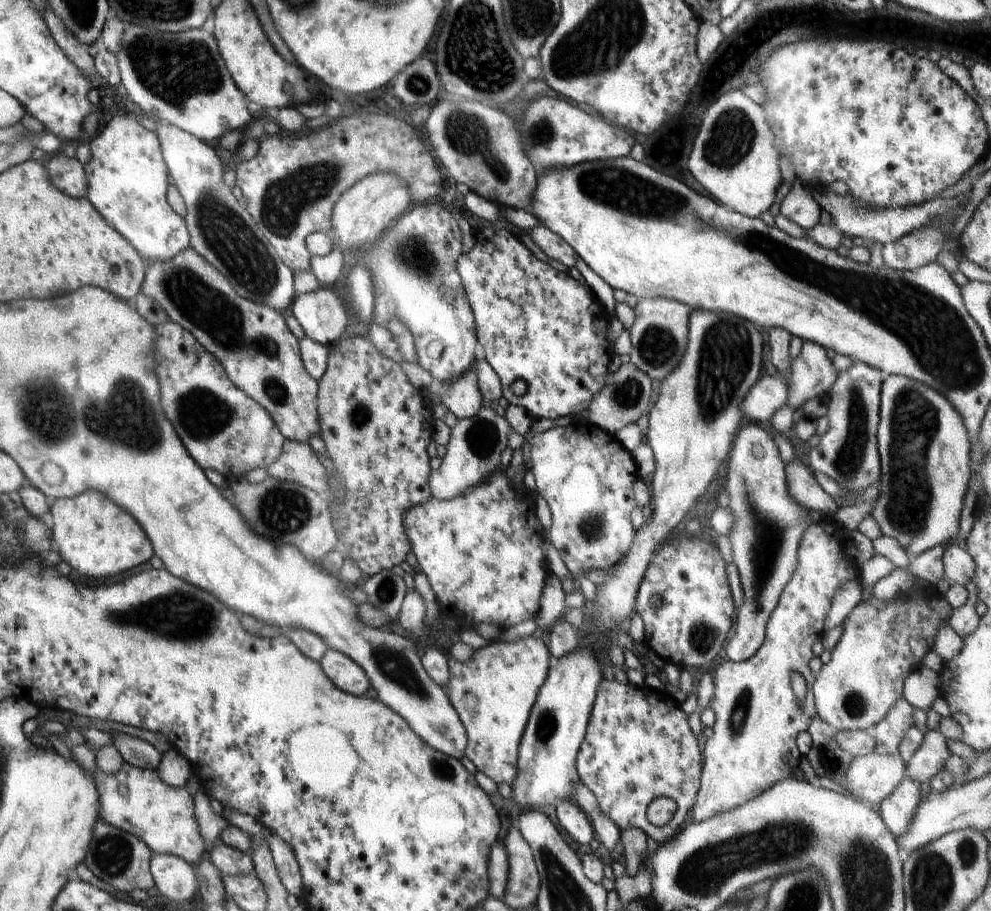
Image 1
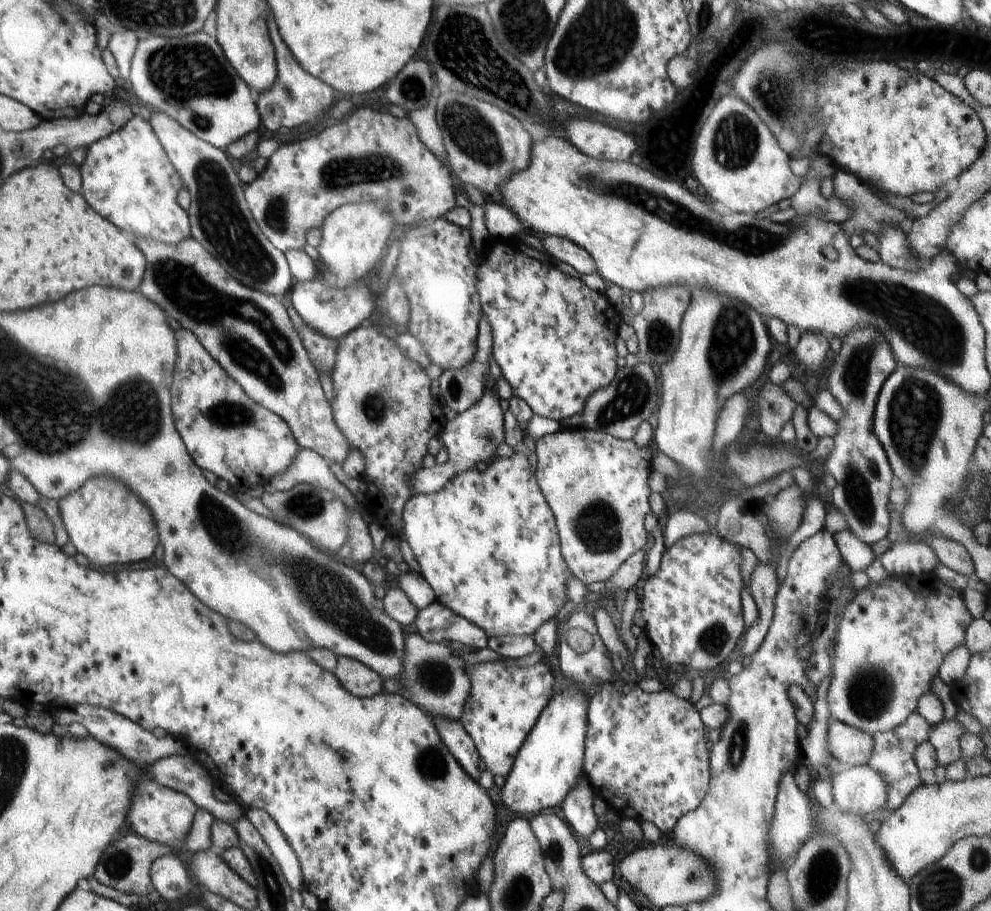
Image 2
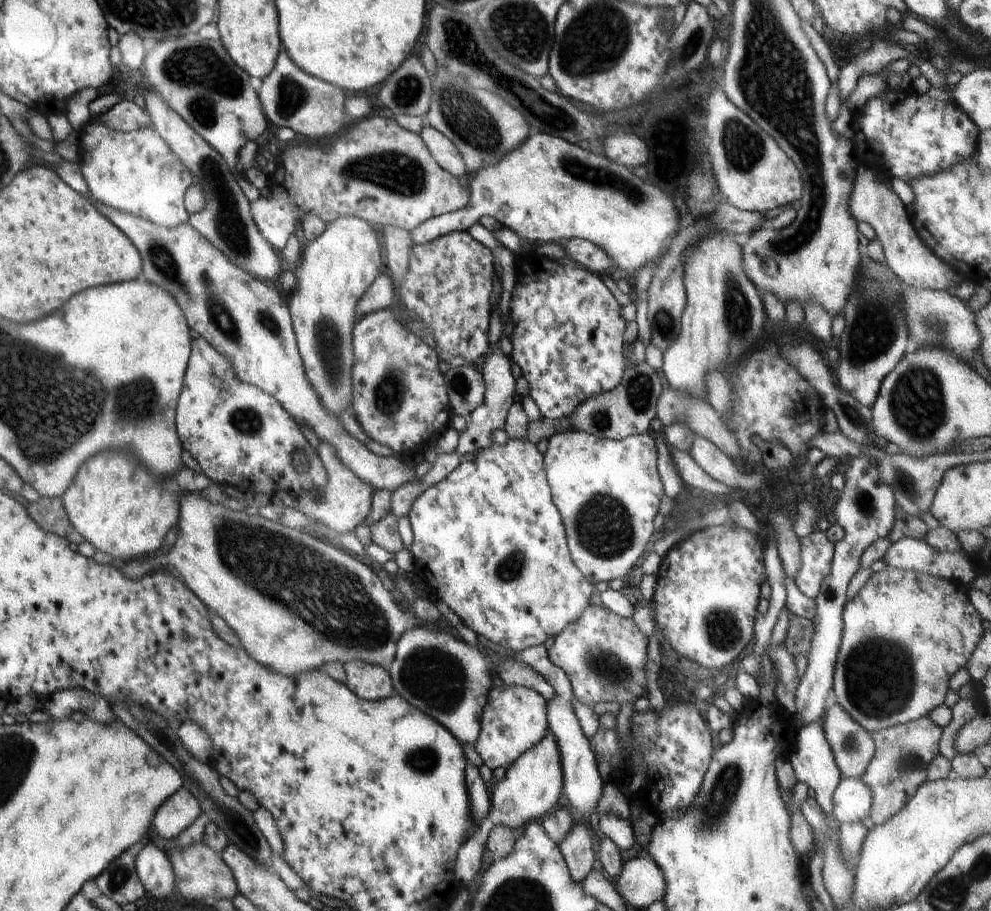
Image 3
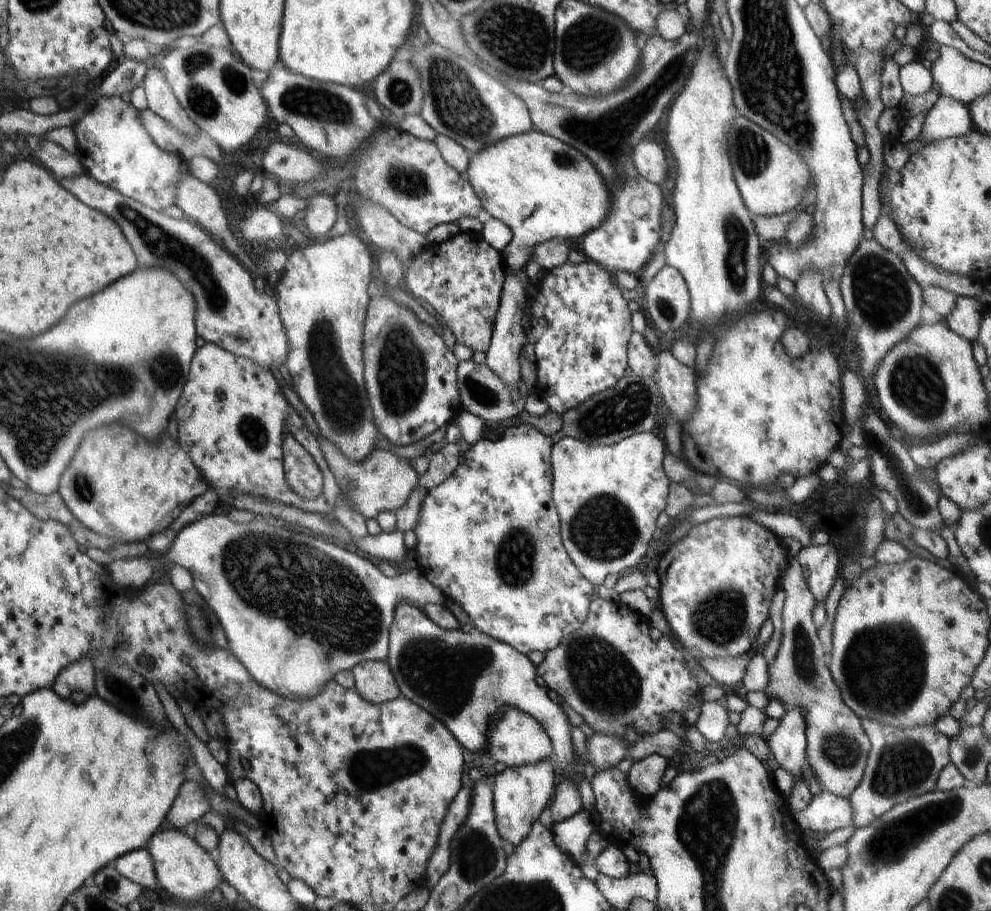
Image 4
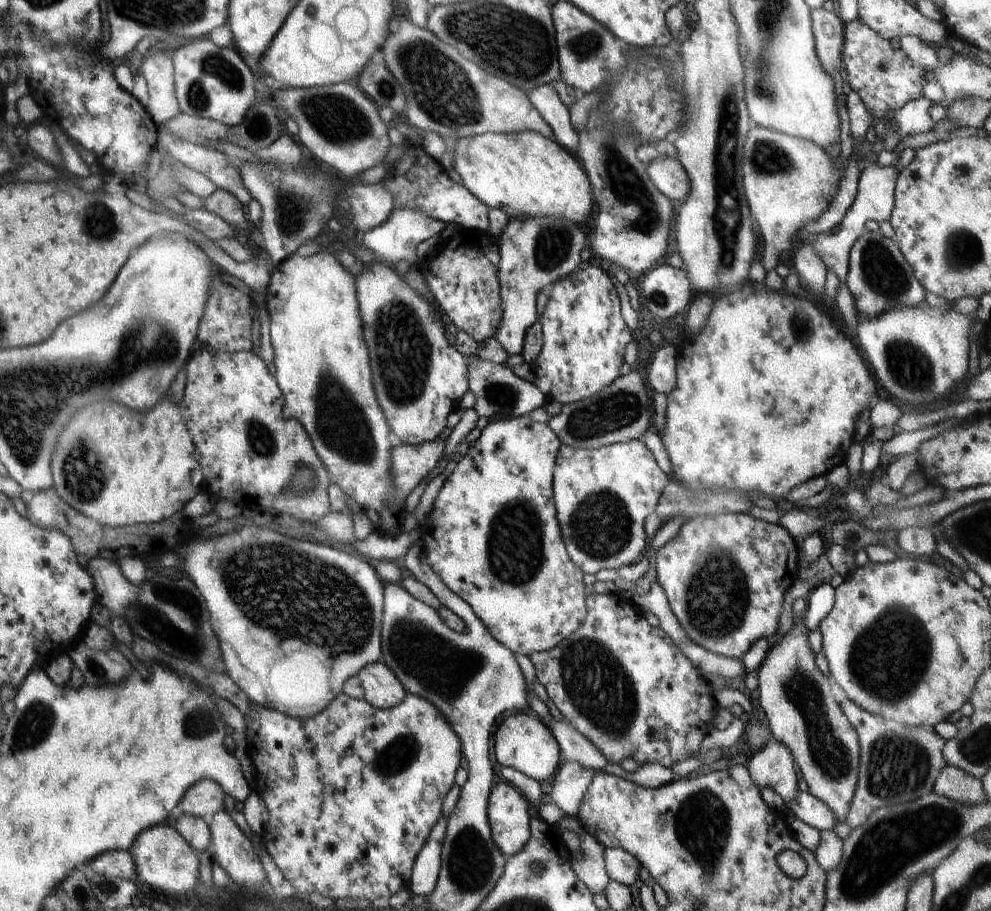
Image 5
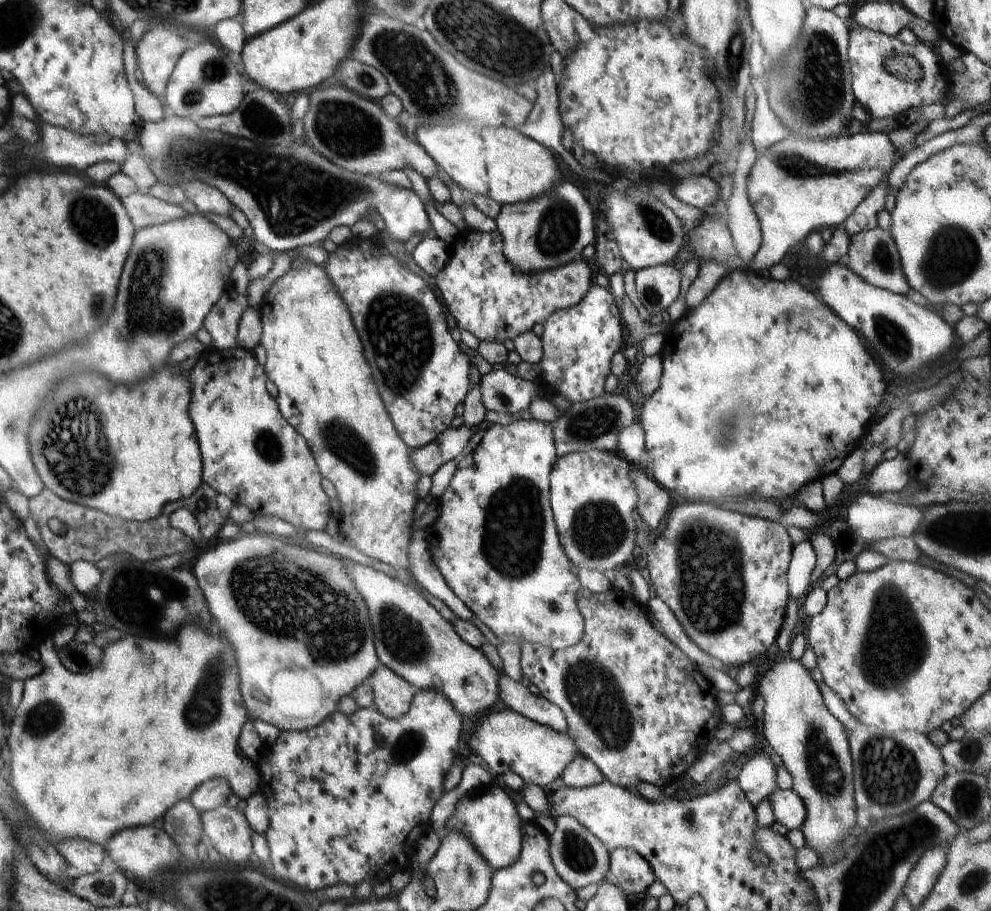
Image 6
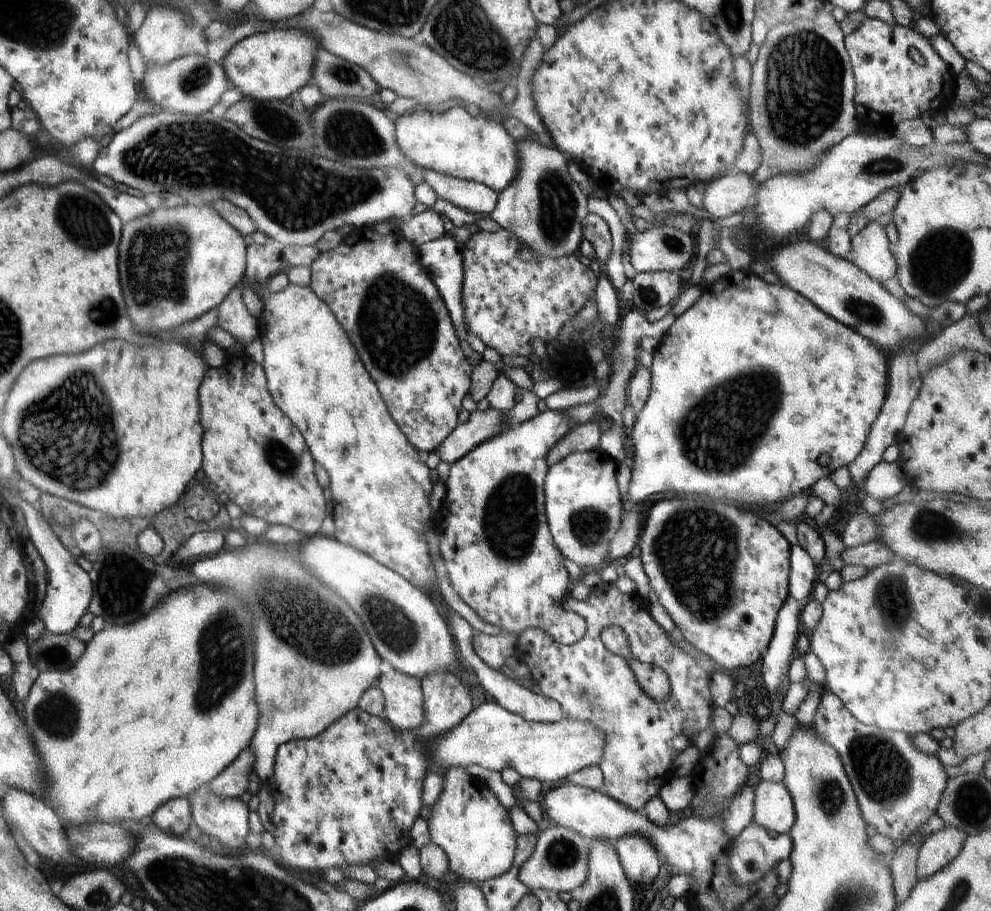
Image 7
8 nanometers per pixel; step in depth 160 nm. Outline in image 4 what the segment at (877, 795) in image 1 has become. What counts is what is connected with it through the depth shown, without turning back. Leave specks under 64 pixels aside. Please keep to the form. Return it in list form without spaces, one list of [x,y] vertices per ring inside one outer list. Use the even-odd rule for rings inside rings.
[[[817,791],[810,804],[799,813],[794,812],[800,830],[832,832],[853,825],[853,809],[849,800],[828,791]]]

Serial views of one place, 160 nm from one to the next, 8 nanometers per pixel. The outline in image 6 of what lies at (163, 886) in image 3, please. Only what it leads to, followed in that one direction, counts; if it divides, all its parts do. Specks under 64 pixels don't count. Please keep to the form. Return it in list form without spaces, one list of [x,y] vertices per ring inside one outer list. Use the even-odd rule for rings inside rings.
[[[62,840],[54,848],[68,865],[82,870],[84,875],[98,871],[105,857],[104,850],[88,840]]]

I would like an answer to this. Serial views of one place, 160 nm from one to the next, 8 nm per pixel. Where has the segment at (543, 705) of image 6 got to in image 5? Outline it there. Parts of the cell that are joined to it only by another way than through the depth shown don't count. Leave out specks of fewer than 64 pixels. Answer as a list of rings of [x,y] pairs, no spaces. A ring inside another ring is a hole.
[[[553,716],[551,719],[540,720],[550,729],[566,760],[579,762],[594,772],[607,765],[605,756],[602,756],[602,753],[566,720],[558,720]]]

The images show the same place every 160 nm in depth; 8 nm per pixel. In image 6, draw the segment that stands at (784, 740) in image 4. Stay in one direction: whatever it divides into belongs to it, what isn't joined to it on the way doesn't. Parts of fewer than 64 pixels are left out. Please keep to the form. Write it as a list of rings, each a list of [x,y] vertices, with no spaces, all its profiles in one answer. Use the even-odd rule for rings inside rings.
[[[760,753],[746,760],[736,779],[739,789],[752,808],[756,808],[761,800],[768,798],[777,788],[776,772],[769,754]]]

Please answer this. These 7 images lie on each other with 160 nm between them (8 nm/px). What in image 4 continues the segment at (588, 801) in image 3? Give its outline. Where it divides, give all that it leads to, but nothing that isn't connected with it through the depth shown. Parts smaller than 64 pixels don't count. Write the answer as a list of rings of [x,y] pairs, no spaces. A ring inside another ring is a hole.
[[[446,598],[444,604],[453,612],[453,616],[459,620],[464,629],[456,630],[446,630],[441,626],[438,626],[433,620],[430,620],[429,616],[426,616],[426,613],[418,605],[413,605],[408,601],[400,601],[395,608],[393,623],[389,628],[389,653],[387,656],[386,662],[390,667],[390,672],[394,675],[396,684],[400,689],[402,696],[413,700],[419,707],[426,709],[430,714],[433,714],[438,720],[441,720],[446,728],[450,729],[450,732],[456,737],[456,740],[461,744],[462,748],[468,748],[470,752],[478,752],[479,754],[487,748],[487,732],[490,732],[490,720],[494,720],[494,716],[498,716],[498,712],[502,712],[502,706],[512,706],[514,708],[519,708],[522,712],[529,714],[534,717],[534,720],[537,720],[543,727],[544,730],[548,733],[548,736],[551,738],[554,747],[554,754],[552,761],[555,764],[564,766],[564,770],[568,769],[571,763],[574,763],[574,766],[577,767],[574,750],[574,745],[572,745],[570,739],[570,727],[572,724],[568,721],[566,714],[560,708],[557,699],[552,696],[548,688],[541,687],[535,681],[537,678],[537,667],[528,659],[527,655],[518,652],[515,648],[512,648],[509,644],[500,642],[495,638],[489,637],[487,634],[480,632],[476,627],[471,624],[470,617],[466,614],[466,611],[462,610],[454,601]]]

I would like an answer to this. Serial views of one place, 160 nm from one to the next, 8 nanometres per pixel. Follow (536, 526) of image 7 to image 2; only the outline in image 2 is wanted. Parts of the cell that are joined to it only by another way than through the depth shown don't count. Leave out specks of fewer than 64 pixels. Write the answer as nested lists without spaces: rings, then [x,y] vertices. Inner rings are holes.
[[[522,447],[504,451],[486,463],[484,467],[458,473],[453,476],[453,479],[448,480],[444,488],[438,492],[412,495],[404,505],[402,518],[403,532],[401,537],[406,539],[413,550],[420,565],[419,573],[434,590],[436,601],[463,616],[472,624],[479,626],[489,638],[505,637],[506,635],[532,637],[545,622],[554,619],[558,612],[566,606],[566,602],[570,601],[566,597],[566,582],[573,574],[561,553],[556,519],[538,486],[535,472],[530,469],[528,454]]]

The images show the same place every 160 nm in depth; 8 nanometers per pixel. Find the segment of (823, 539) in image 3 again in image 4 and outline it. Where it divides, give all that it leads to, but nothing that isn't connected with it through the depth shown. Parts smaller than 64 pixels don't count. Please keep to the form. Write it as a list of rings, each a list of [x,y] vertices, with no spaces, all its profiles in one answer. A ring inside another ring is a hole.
[[[830,544],[802,547],[794,557],[808,572],[808,588],[819,605],[824,604],[828,592],[840,576],[839,553]]]

